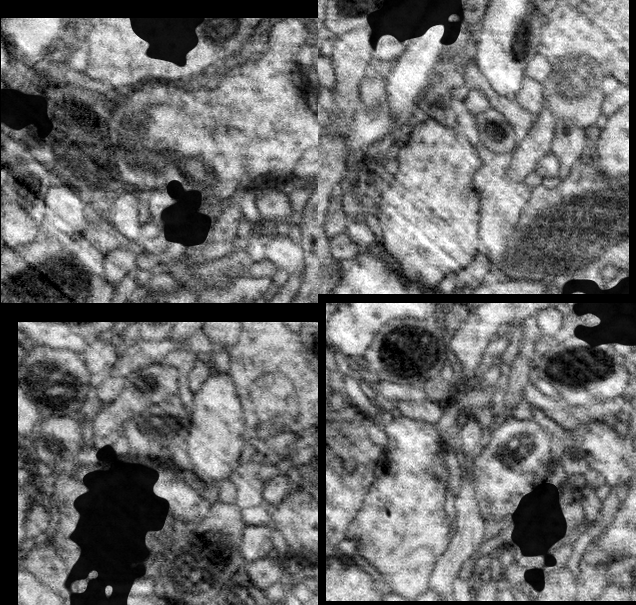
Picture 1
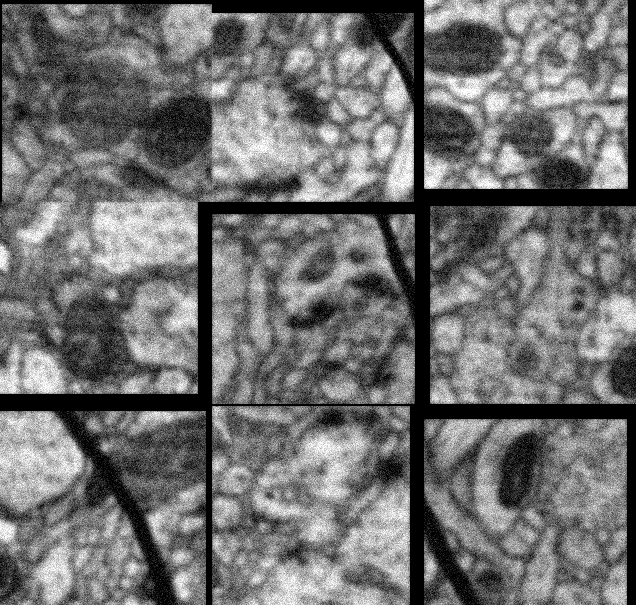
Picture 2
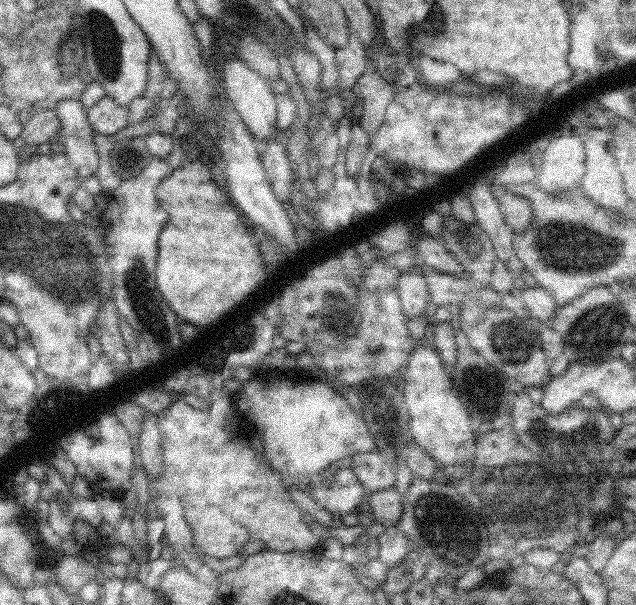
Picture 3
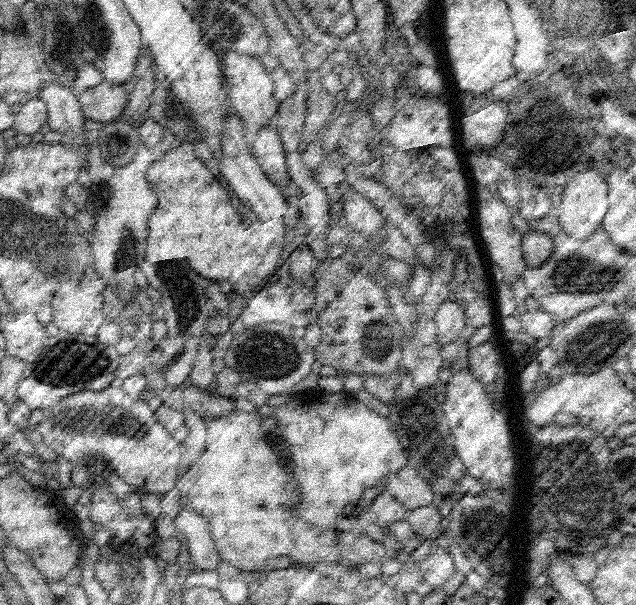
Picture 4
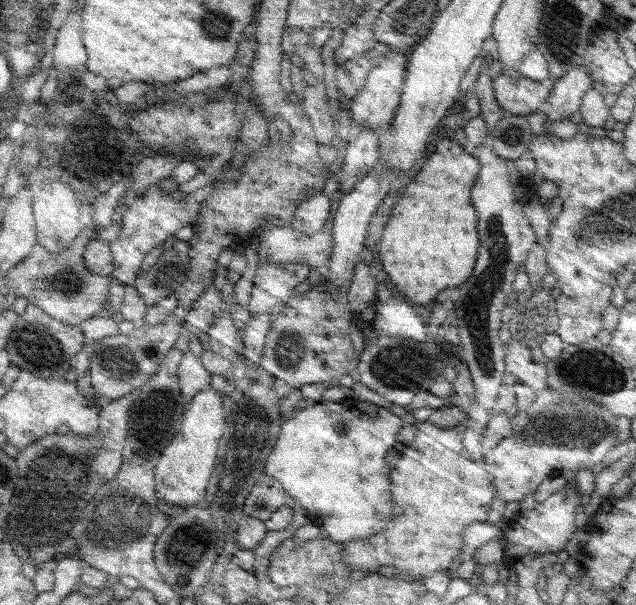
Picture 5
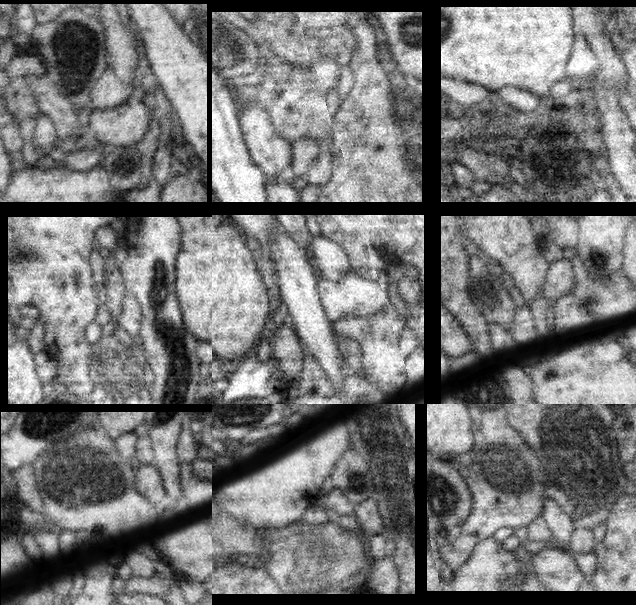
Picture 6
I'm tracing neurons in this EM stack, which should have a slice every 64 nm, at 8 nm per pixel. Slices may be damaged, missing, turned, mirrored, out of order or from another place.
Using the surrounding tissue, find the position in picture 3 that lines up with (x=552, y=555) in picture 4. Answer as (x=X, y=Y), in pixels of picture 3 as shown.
(x=567, y=544)

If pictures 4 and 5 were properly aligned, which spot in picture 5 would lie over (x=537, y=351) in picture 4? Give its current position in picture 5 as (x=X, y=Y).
(x=92, y=357)

